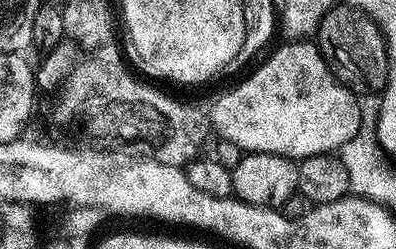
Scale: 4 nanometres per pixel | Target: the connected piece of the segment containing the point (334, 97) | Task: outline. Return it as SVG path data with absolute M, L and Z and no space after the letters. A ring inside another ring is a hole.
M289 40L284 43L286 46L281 46L253 75L250 76L246 82L238 84L234 90L229 90L226 94L221 94L217 98L217 103L214 104L210 110L207 110L207 118L211 123L212 129L215 131L218 139L235 144L242 152L251 154L274 154L275 156L283 156L284 158L291 158L300 160L302 158L310 158L316 154L333 154L337 152L341 146L347 144L349 140L360 128L360 108L358 106L358 99L342 84L333 73L329 71L329 65L323 60L320 50L316 45L309 40Z

